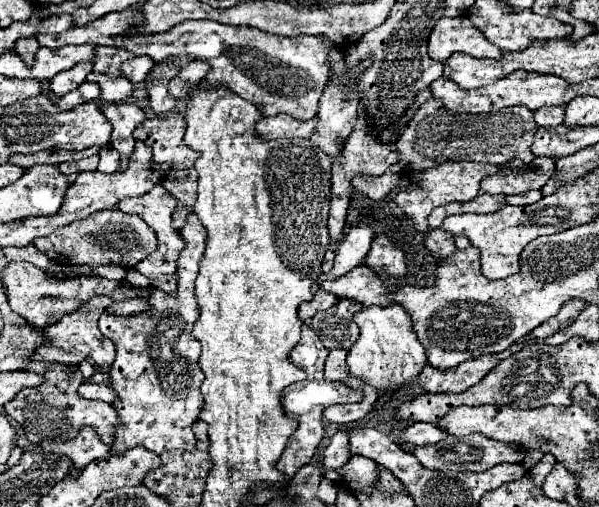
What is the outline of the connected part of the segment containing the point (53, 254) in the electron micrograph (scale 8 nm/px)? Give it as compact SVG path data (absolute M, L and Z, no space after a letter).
M101 210L85 220L55 230L55 234L49 234L45 238L35 238L33 246L39 248L57 264L67 264L67 266L117 264L123 268L133 268L137 262L147 258L157 248L157 240L155 240L155 232L139 216L131 216L119 210Z

